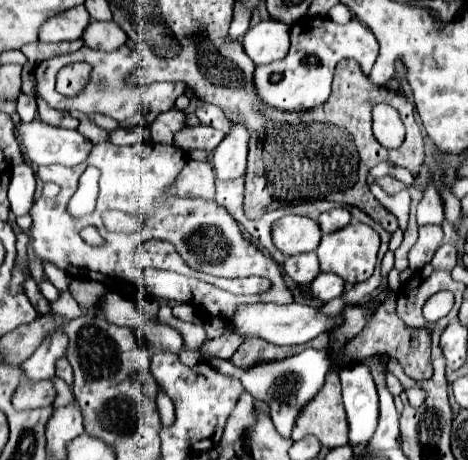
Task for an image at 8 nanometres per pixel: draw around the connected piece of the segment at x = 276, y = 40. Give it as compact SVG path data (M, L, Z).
M274 19L260 21L250 27L242 39L246 55L256 65L266 65L278 59L284 59L290 45L290 27Z

